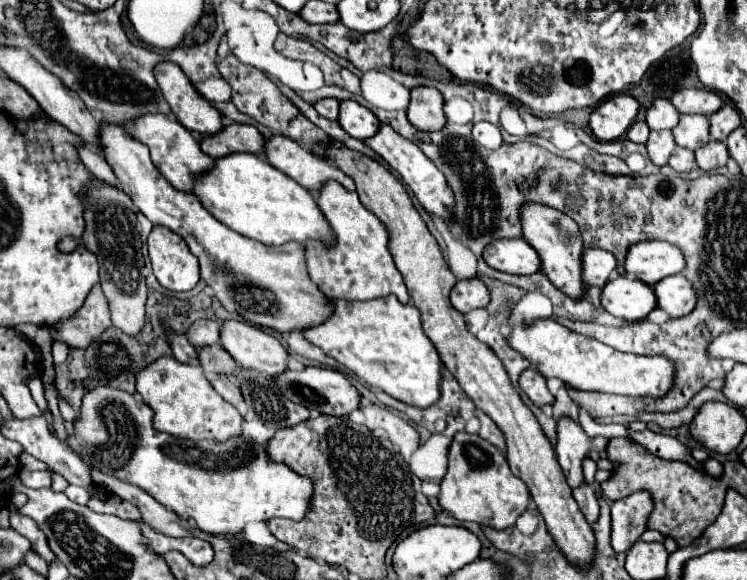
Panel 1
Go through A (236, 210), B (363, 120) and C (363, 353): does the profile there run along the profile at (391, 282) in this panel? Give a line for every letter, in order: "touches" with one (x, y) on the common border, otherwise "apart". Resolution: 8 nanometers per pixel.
A: touches (328, 224)
B: apart
C: touches (373, 298)

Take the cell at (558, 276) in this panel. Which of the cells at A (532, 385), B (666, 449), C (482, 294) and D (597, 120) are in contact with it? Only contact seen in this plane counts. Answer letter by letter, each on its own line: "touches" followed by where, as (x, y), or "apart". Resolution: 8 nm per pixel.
A: apart
B: apart
C: apart
D: apart

